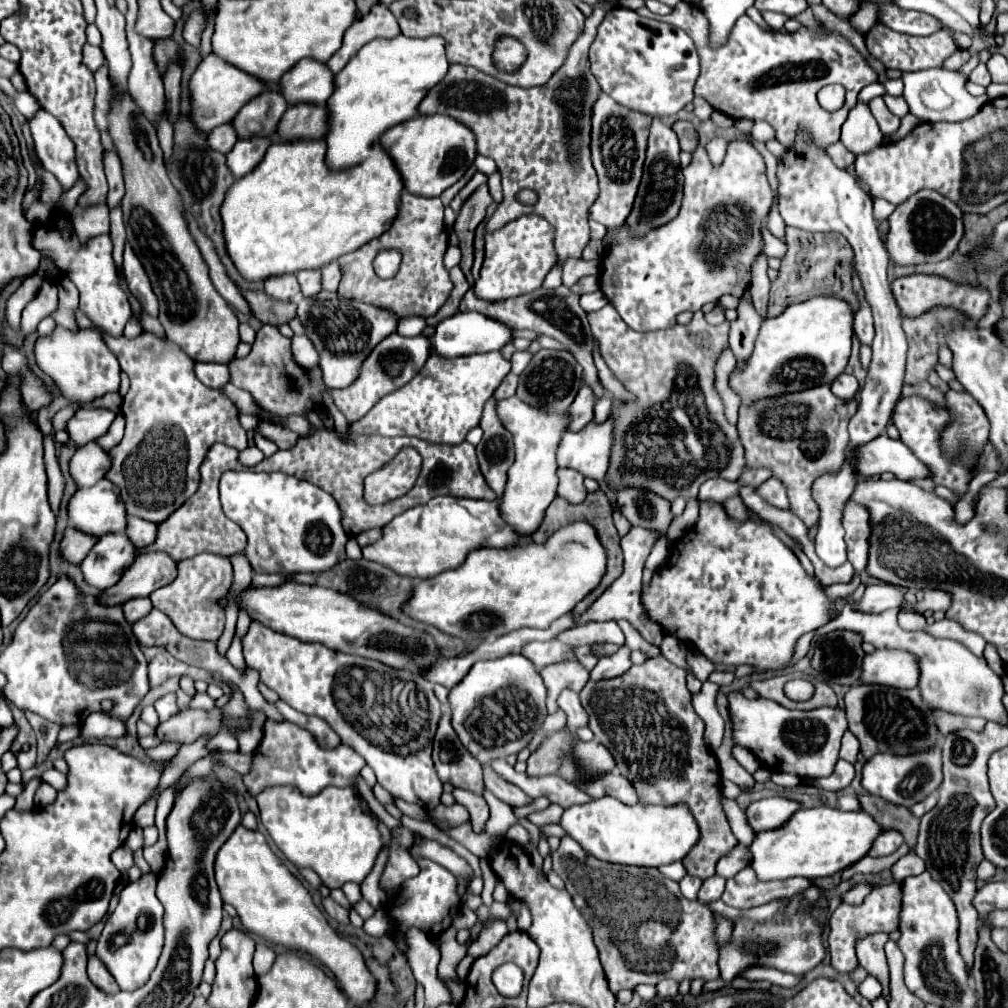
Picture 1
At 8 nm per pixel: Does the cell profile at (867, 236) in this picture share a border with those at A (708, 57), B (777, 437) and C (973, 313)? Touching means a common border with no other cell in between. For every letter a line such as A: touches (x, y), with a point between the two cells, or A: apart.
A: touches (810, 140)
B: touches (848, 425)
C: touches (895, 300)

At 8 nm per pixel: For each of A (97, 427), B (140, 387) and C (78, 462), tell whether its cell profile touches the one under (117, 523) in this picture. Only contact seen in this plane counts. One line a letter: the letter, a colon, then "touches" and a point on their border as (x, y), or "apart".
A: apart
B: touches (118, 493)
C: touches (91, 485)

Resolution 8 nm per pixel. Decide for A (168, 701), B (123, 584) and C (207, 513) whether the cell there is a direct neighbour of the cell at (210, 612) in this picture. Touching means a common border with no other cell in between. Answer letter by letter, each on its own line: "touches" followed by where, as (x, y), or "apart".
A: apart
B: touches (168, 583)
C: touches (206, 552)

